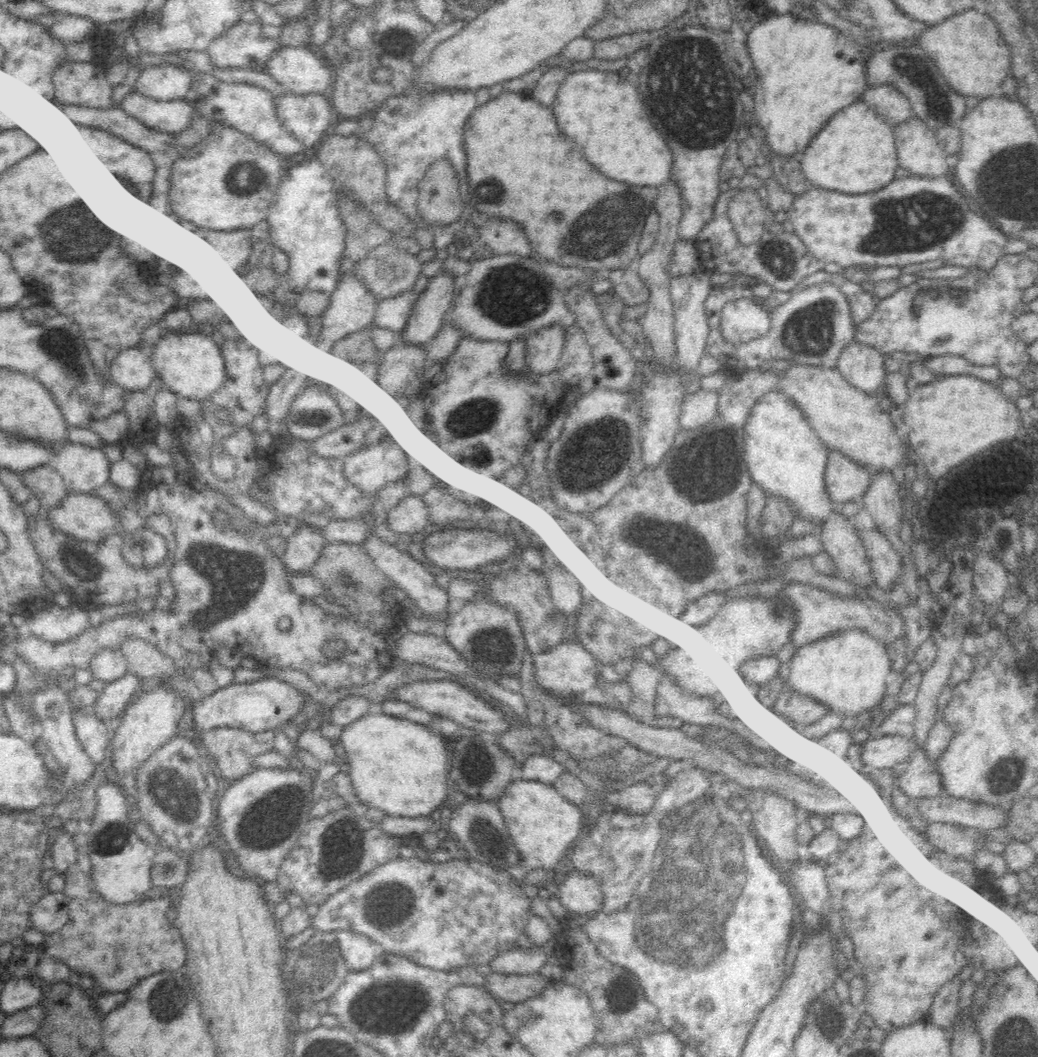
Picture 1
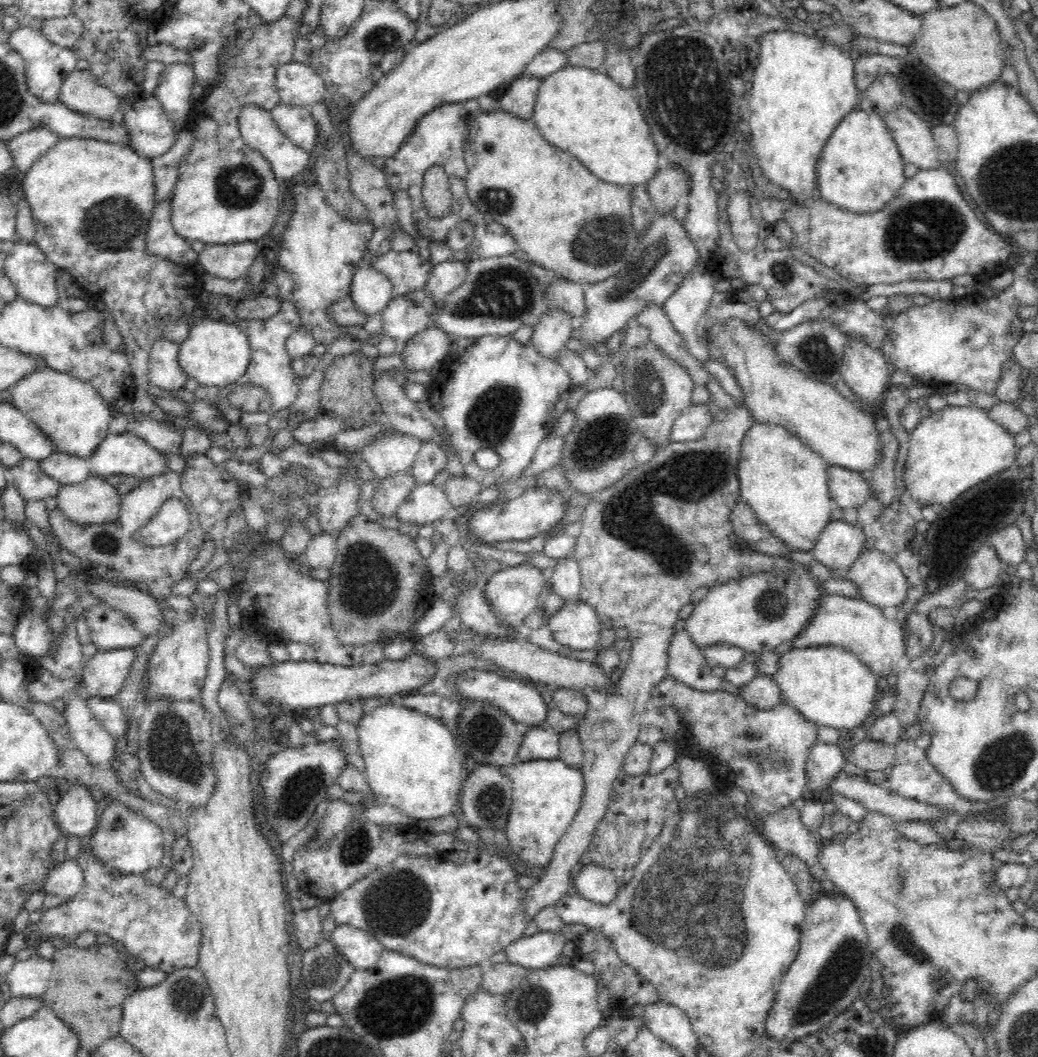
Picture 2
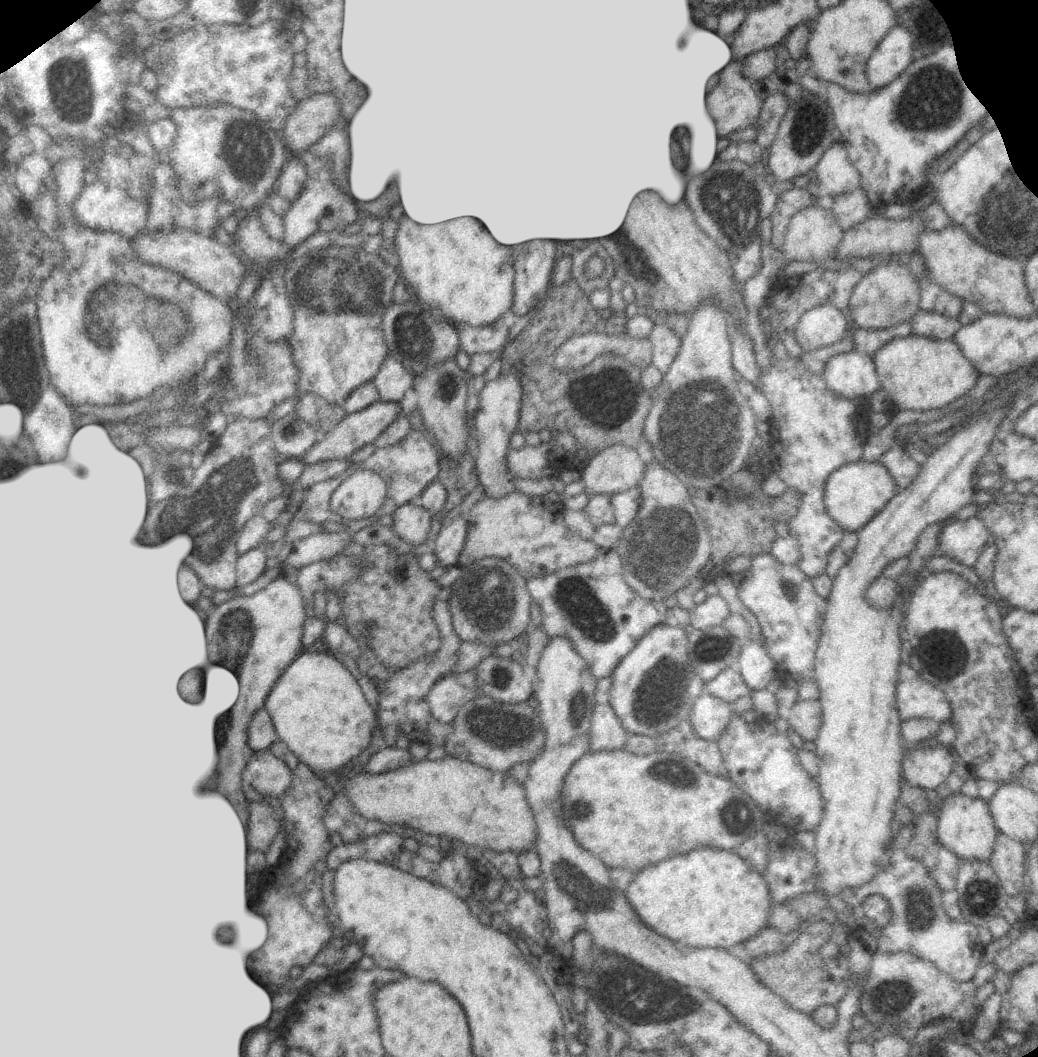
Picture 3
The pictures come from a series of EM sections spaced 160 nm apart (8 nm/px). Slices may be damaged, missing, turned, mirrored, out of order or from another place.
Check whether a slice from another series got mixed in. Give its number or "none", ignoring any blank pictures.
none

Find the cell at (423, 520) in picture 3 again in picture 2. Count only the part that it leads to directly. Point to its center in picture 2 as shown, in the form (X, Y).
(578, 626)

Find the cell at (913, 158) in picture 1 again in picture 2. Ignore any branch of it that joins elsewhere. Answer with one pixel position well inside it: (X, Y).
(909, 130)

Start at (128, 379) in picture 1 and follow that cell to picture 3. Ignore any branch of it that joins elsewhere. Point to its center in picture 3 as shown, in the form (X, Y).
(903, 469)

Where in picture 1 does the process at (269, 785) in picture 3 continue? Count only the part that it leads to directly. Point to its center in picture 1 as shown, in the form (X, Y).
(843, 479)

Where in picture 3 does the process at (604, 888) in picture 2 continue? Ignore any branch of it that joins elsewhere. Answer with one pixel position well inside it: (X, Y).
(214, 269)

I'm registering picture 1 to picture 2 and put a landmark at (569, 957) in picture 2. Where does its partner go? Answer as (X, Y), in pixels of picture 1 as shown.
(565, 973)

